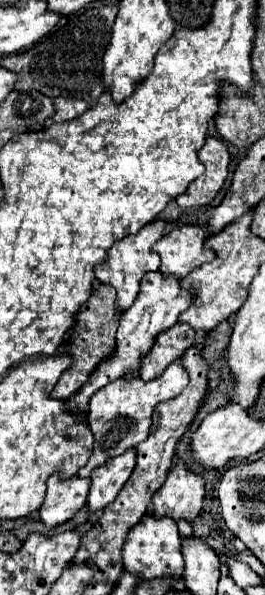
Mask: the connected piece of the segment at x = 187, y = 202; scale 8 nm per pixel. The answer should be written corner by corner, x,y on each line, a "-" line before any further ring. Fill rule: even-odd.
206,137
206,143
198,155
200,155
206,171
204,171
204,175
200,175
196,181
192,181
188,185
186,193
176,197
176,203
182,209
208,205
216,197
216,193
222,189
226,175
228,175
230,153
222,139

